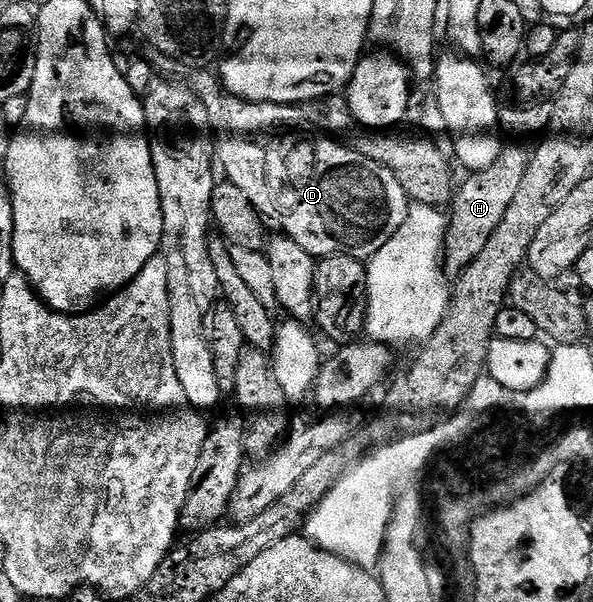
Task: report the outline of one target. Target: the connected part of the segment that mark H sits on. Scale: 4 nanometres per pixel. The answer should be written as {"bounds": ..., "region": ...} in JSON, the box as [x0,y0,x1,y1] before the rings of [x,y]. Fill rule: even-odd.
{"bounds":[443,143,530,275],"region":[[[513,143],[513,146],[502,148],[499,159],[486,169],[468,174],[465,182],[460,182],[451,203],[446,232],[443,267],[448,274],[459,275],[462,270],[487,247],[487,239],[499,227],[503,215],[507,215],[507,207],[515,200],[519,187],[523,184],[523,175],[529,166],[530,150],[524,149],[524,144]]]}

